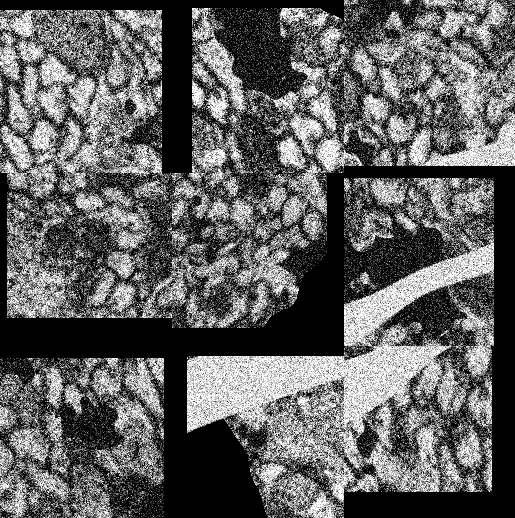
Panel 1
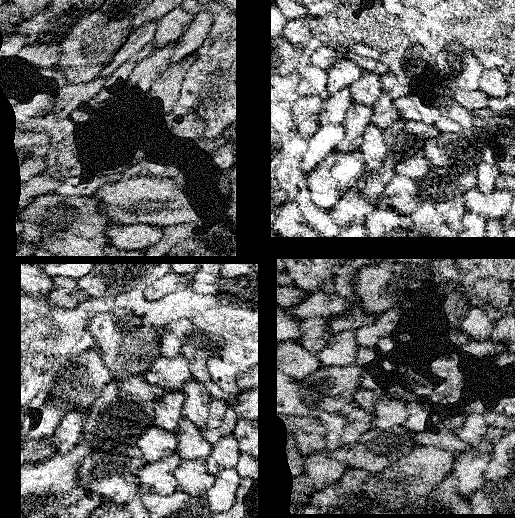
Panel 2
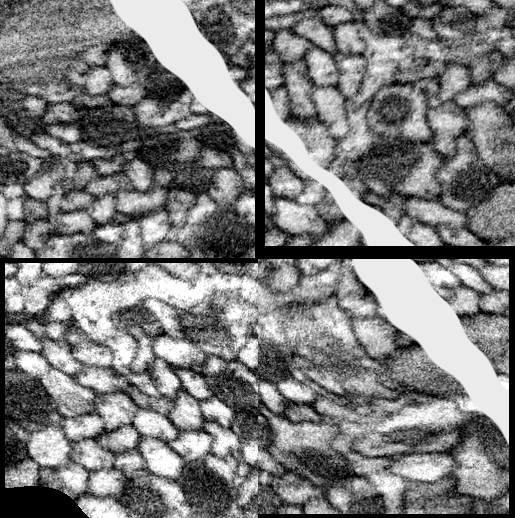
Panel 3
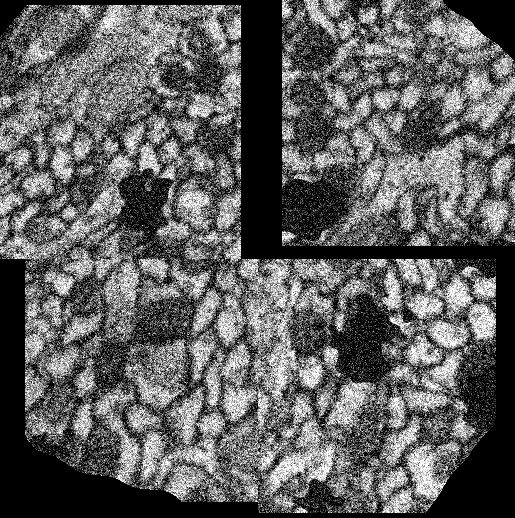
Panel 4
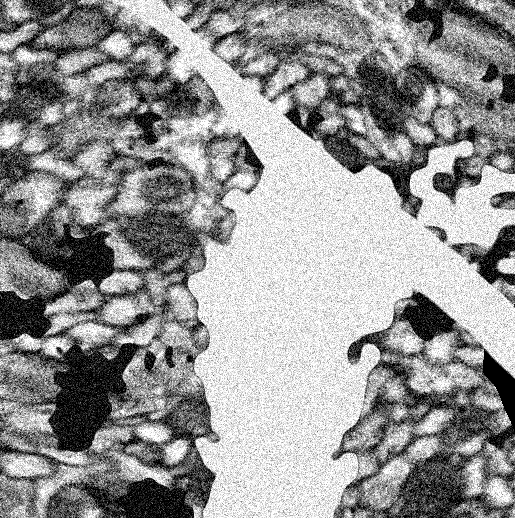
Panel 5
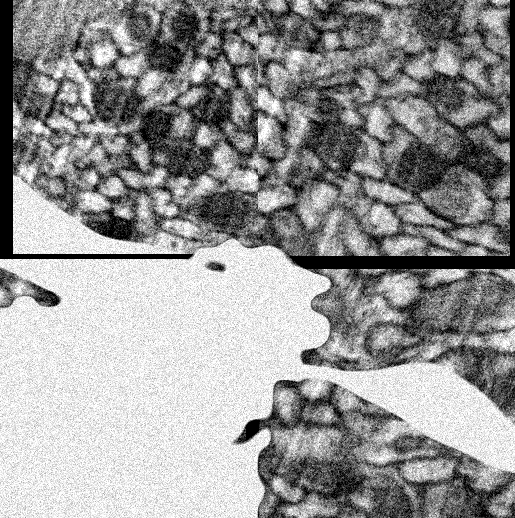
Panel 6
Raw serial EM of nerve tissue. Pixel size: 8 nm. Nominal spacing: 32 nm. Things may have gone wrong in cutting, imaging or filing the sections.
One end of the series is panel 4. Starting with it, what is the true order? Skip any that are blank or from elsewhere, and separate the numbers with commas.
4, 6, 1, 2, 5, 3

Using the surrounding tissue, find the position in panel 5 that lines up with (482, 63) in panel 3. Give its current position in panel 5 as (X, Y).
(66, 138)

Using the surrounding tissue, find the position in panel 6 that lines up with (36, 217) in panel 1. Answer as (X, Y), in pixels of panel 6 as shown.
(216, 24)

